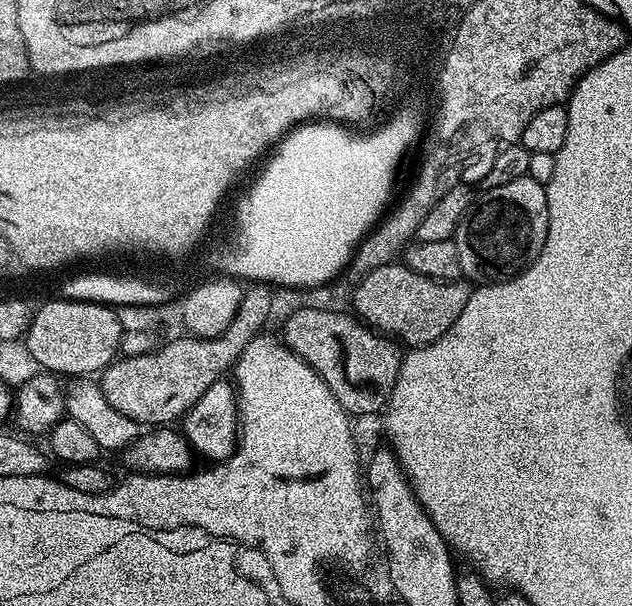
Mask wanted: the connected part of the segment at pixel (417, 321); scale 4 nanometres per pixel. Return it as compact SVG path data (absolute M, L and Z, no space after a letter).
M394 262L387 266L379 266L379 270L371 270L371 274L367 274L357 283L357 287L351 292L354 308L352 311L370 328L394 341L409 348L422 348L439 338L443 338L443 334L447 334L447 330L451 330L451 326L455 326L455 318L459 318L463 306L467 306L467 298L471 291L468 283L465 283L466 285L461 283L465 282L432 280L415 270L411 270L403 262Z

